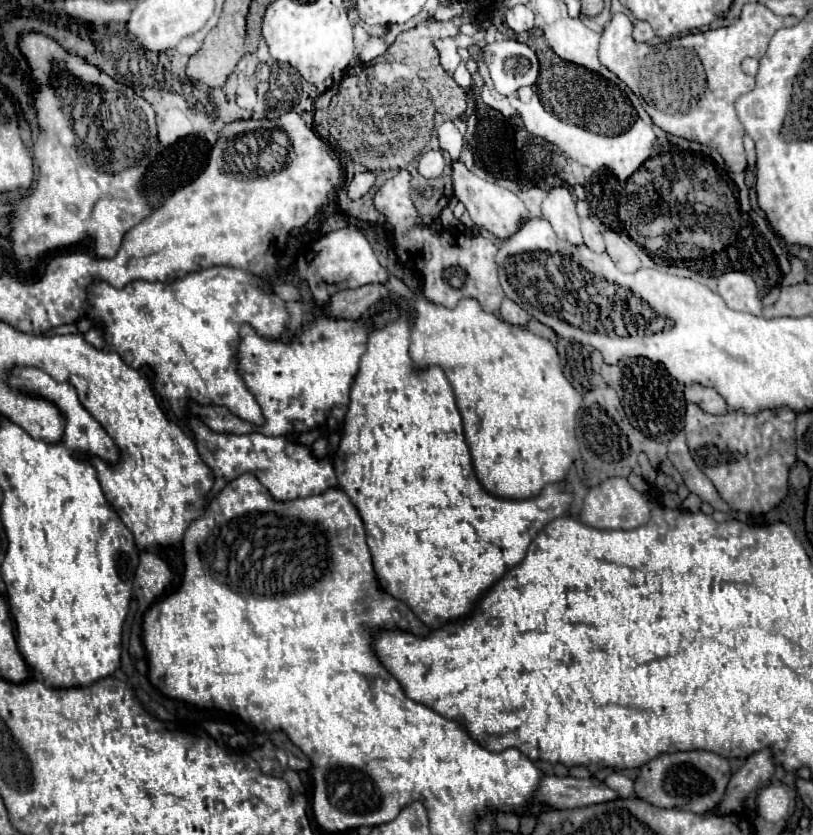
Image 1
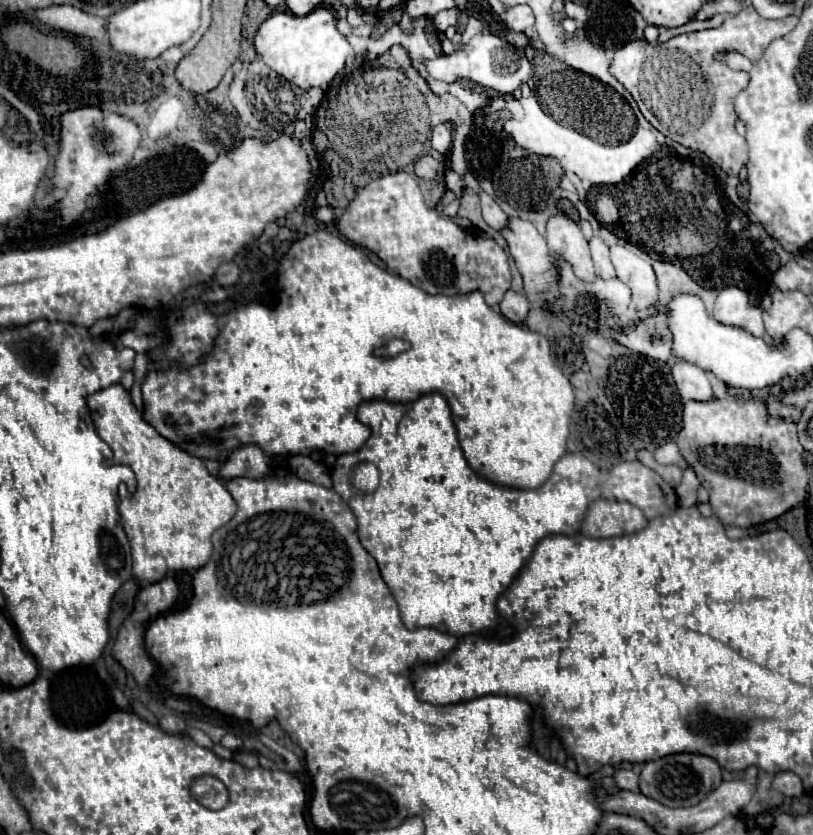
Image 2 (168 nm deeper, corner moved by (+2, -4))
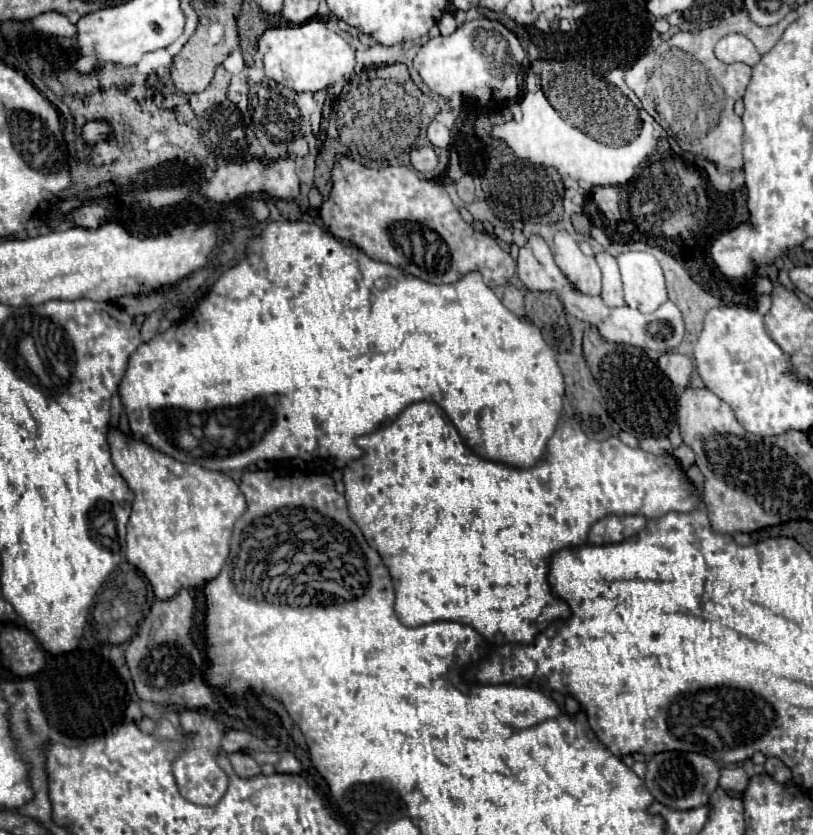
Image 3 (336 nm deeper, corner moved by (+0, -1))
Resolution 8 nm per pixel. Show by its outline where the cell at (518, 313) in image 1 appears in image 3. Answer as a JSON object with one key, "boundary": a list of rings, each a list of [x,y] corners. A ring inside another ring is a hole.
{"boundary":[[[507,285],[505,293],[503,293],[503,305],[513,311],[517,317],[525,315],[525,307],[523,307],[523,291],[517,289],[515,285]]]}

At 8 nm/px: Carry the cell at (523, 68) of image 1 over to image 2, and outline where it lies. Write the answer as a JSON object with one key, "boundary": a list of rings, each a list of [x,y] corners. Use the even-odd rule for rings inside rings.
{"boundary":[[[489,32],[473,36],[467,44],[461,44],[451,54],[441,54],[433,60],[423,60],[423,64],[429,76],[435,80],[441,80],[447,84],[453,84],[457,80],[471,80],[485,88],[493,88],[499,94],[511,94],[515,88],[519,88],[519,84],[527,82],[533,74],[533,68],[521,50],[517,50],[509,42]]]}

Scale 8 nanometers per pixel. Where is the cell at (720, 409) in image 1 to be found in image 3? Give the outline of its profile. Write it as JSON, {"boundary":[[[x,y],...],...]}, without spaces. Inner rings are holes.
{"boundary":[[[665,353],[659,359],[659,367],[663,369],[663,373],[671,379],[673,385],[677,385],[679,389],[687,389],[691,383],[691,373],[693,373],[693,361],[687,355],[679,355],[679,353]]]}

